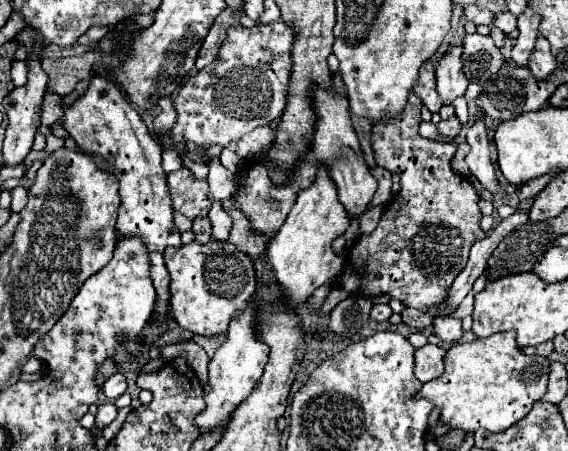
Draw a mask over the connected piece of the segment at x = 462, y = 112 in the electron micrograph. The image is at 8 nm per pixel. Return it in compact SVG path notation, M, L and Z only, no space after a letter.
M464 97L457 98L452 102L452 106L454 107L455 114L463 125L463 127L467 125L469 118L467 118L468 106L466 99Z

